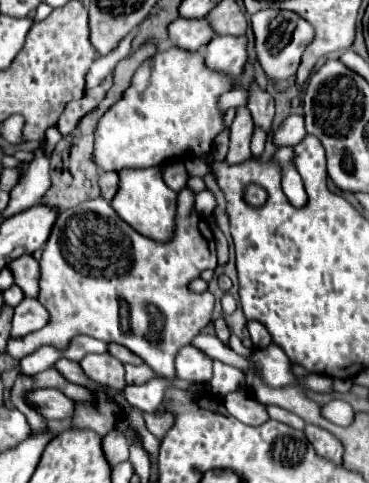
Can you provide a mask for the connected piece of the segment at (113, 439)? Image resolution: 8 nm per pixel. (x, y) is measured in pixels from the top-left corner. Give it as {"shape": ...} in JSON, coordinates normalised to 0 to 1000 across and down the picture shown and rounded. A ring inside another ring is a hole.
{"shape":[[[298,892],[298,896],[276,909],[276,930],[282,930],[287,950],[298,954],[304,967],[347,950],[347,909],[341,909],[341,901],[325,896],[325,892]]]}

